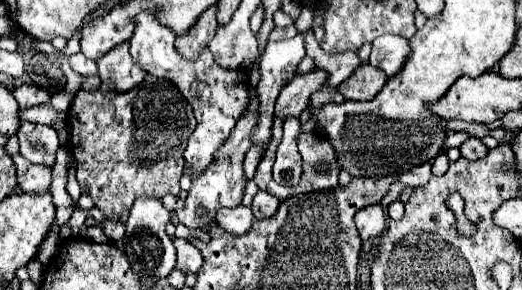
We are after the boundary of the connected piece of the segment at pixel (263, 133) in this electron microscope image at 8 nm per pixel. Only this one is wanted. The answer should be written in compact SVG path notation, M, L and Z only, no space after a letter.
M302 34L300 36L294 36L292 40L282 40L282 42L268 42L266 44L266 52L260 60L260 82L256 86L256 94L260 98L260 122L256 122L256 130L252 132L252 146L258 146L258 148L266 148L266 144L270 142L270 128L272 128L272 120L274 120L274 102L282 90L282 86L286 86L292 78L294 78L294 72L296 72L296 66L298 62L306 56L306 50L304 50L304 38Z

